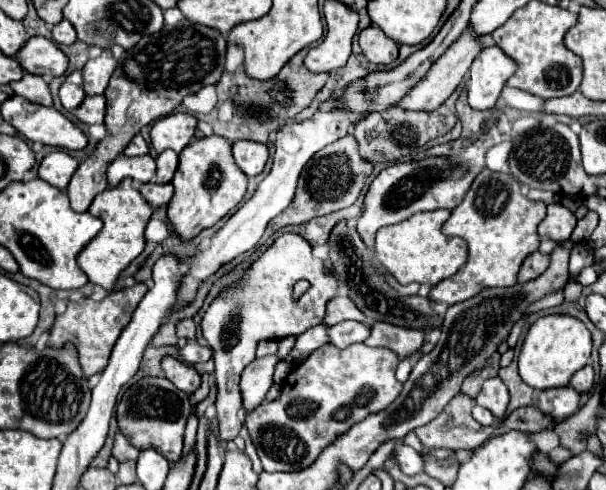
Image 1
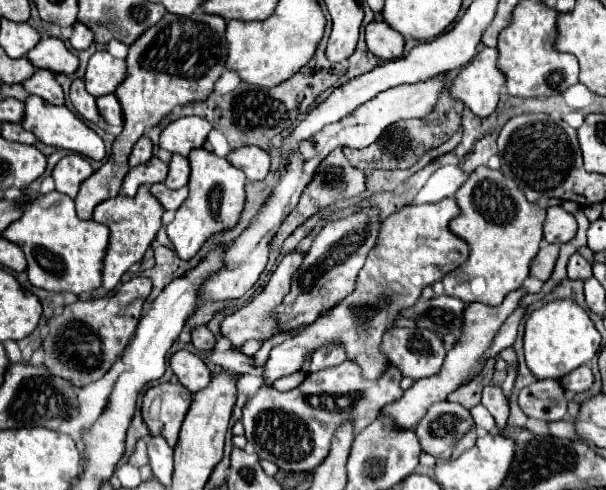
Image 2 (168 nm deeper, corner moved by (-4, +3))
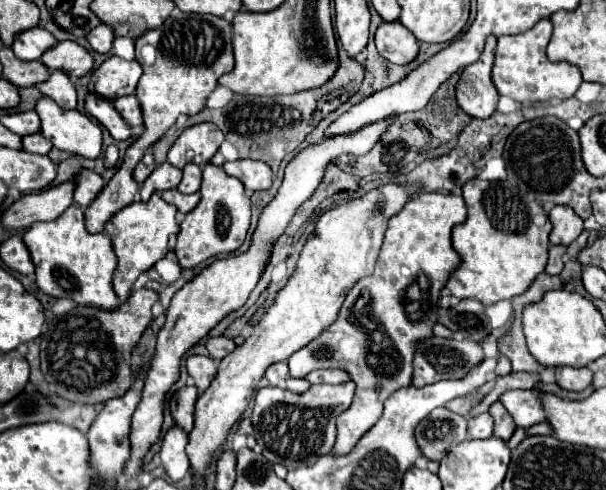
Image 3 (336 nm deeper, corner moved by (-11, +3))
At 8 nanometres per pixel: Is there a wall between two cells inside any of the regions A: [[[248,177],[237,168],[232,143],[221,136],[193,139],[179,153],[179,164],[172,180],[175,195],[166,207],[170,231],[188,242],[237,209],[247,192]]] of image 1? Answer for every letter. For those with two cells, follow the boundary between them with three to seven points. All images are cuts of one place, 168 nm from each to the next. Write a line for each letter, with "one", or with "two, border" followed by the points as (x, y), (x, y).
A: one

